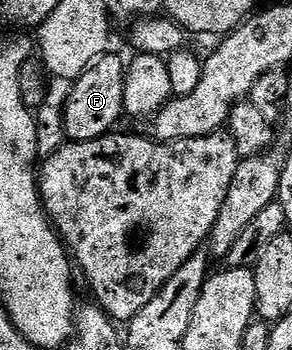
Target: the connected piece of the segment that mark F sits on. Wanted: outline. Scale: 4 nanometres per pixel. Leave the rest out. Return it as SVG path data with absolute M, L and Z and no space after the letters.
M107 54L101 56L90 65L90 69L79 76L69 85L70 93L66 96L66 109L62 112L62 128L66 131L65 139L73 142L76 140L95 140L101 136L111 135L118 124L118 119L124 116L126 107L126 64L118 56Z

